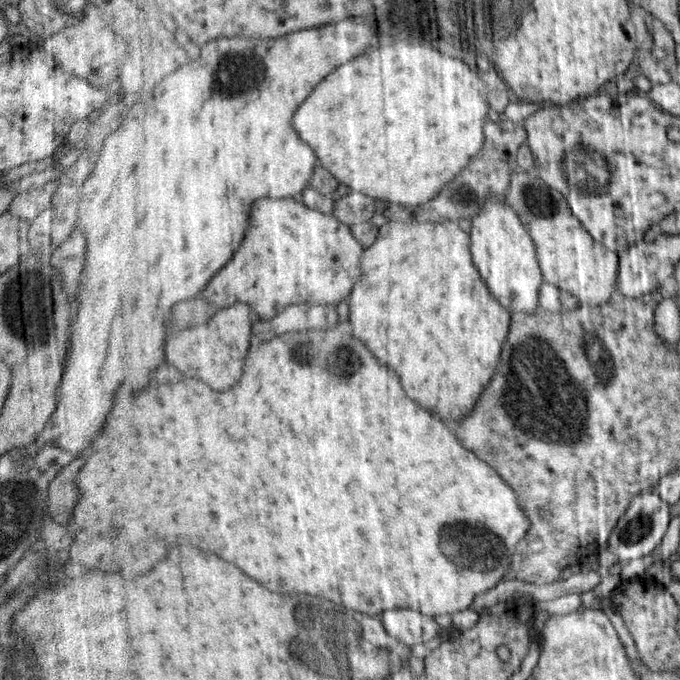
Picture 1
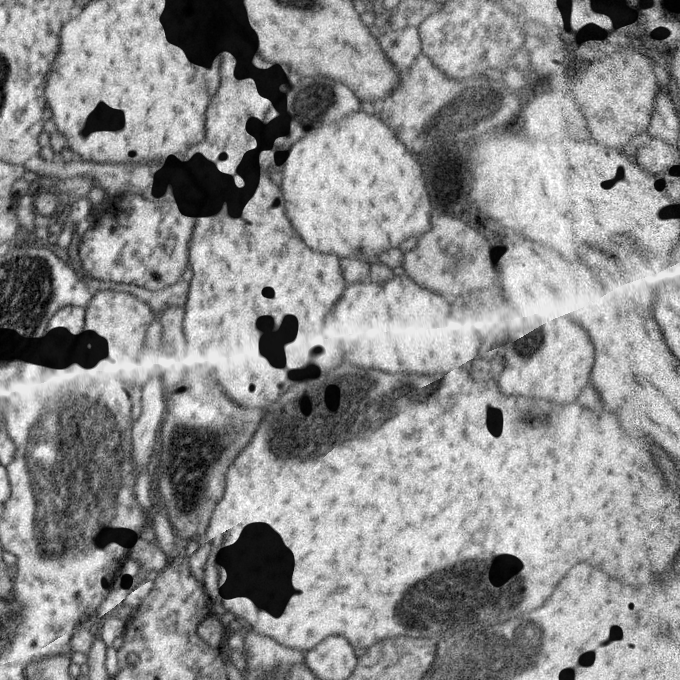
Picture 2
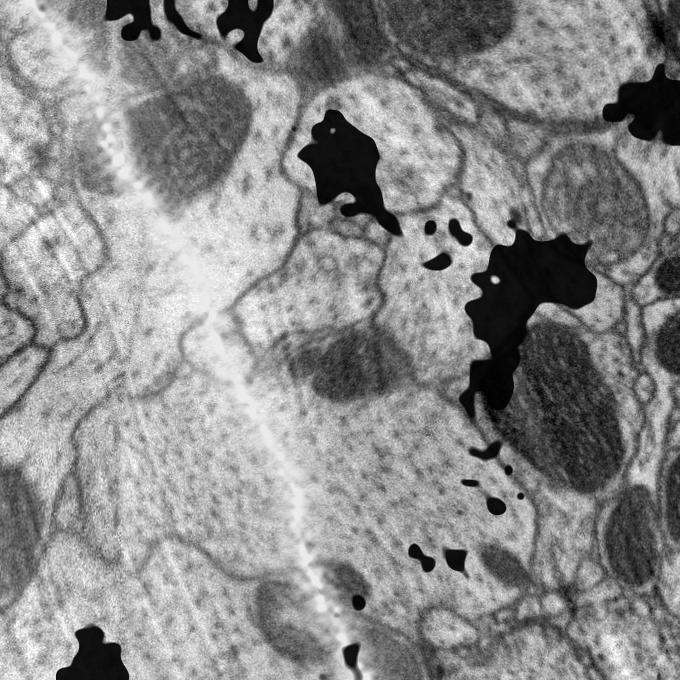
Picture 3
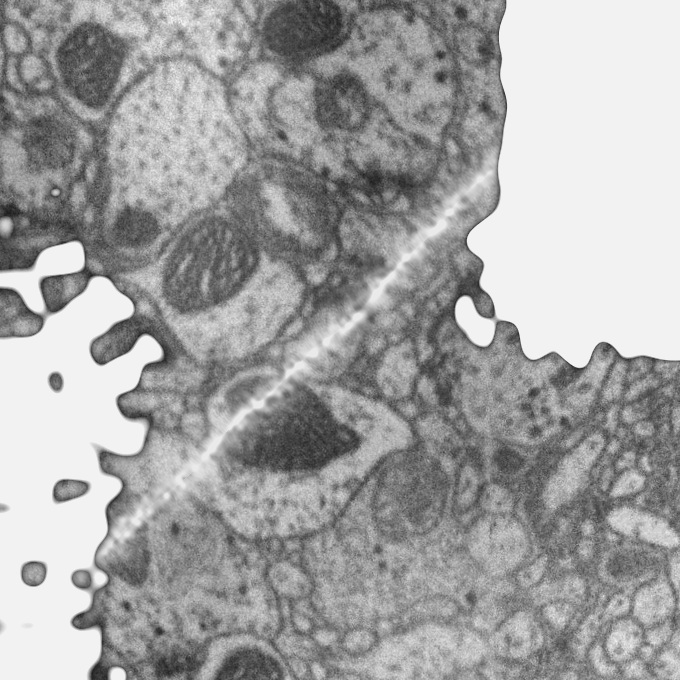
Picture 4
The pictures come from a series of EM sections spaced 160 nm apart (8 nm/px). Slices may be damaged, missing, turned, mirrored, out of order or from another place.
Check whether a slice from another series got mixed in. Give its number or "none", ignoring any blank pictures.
4

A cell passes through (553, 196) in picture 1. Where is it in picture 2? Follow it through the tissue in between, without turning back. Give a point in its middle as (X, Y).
(116, 325)

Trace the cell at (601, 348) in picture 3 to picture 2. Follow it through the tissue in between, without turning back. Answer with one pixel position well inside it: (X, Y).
(204, 431)

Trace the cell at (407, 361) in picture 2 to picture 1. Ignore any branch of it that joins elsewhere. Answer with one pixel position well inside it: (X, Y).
(289, 258)

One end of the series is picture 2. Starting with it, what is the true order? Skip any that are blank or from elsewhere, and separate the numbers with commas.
2, 3, 1

